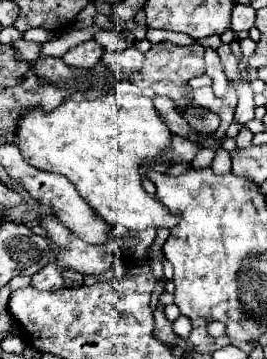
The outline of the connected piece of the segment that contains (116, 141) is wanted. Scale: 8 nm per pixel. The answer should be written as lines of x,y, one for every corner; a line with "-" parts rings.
104,94
96,100
74,100
66,98
56,110
44,112
34,108
20,118
18,124
18,146
28,164
42,172
54,172
66,176
82,198
104,218
110,226
124,226
126,230
142,232
146,228
174,228
180,216
170,214
160,200
154,200
142,186
140,168
144,162
156,162
164,154
164,162
172,162
170,152
170,128
160,120
152,106
152,98
136,94

